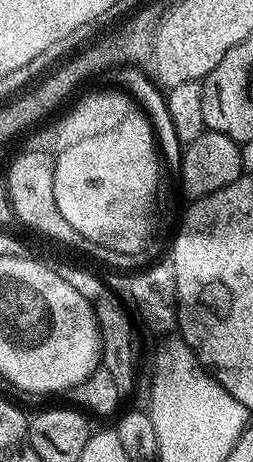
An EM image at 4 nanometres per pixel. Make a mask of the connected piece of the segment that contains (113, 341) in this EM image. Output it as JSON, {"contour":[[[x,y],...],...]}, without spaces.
{"contour":[[[61,264],[57,266],[57,271],[60,279],[64,279],[64,283],[76,287],[76,291],[80,291],[80,295],[84,295],[84,299],[90,301],[96,315],[98,334],[102,337],[101,368],[106,369],[108,375],[112,375],[112,379],[116,383],[116,391],[120,391],[122,398],[129,398],[134,391],[135,378],[140,365],[138,365],[138,353],[134,350],[134,325],[130,322],[129,315],[126,314],[125,307],[127,306],[106,285],[101,276],[97,277],[97,272],[83,268],[68,269]]]}

